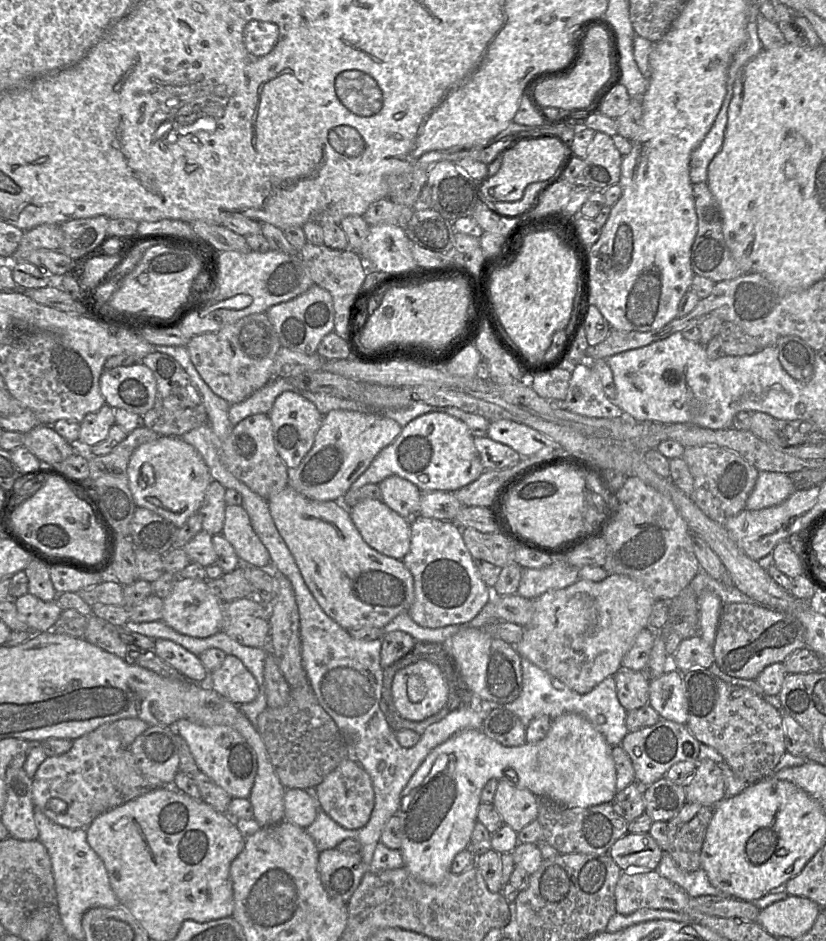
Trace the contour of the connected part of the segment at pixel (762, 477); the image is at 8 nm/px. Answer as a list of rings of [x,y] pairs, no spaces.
[[[759,472],[756,484],[750,493],[745,509],[760,510],[785,501],[796,488],[789,474],[782,472]]]

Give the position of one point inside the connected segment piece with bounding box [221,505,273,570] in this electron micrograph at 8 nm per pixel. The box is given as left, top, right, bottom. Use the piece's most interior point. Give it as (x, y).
(237, 529)

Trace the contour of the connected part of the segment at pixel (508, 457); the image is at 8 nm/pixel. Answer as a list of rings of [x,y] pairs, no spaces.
[[[475,437],[474,444],[479,452],[484,471],[514,466],[522,457],[508,445],[494,441],[489,437]]]

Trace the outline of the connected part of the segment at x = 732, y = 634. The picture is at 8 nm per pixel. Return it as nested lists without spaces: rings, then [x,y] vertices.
[[[724,604],[714,642],[714,659],[726,674],[743,679],[756,679],[759,673],[773,663],[784,662],[796,650],[805,646],[805,628],[791,612],[776,610],[761,604]]]

